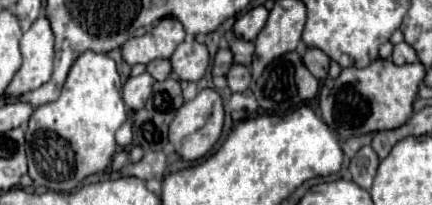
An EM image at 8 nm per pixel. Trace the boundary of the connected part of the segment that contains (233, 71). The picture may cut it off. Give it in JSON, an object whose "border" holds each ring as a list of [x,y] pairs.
{"border":[[[233,65],[227,73],[227,83],[229,83],[229,89],[233,93],[241,93],[245,89],[249,89],[251,85],[251,71],[249,67],[243,67],[243,65]]]}

